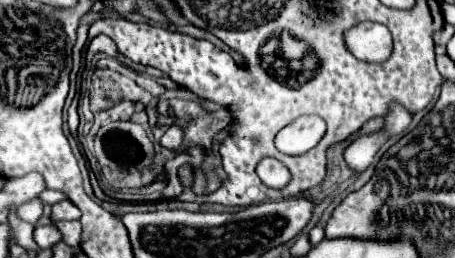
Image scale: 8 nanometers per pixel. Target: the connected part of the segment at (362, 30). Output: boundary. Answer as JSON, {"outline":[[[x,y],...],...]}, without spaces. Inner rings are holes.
{"outline":[[[358,22],[344,30],[348,52],[362,62],[384,62],[390,56],[390,32],[382,24]]]}

